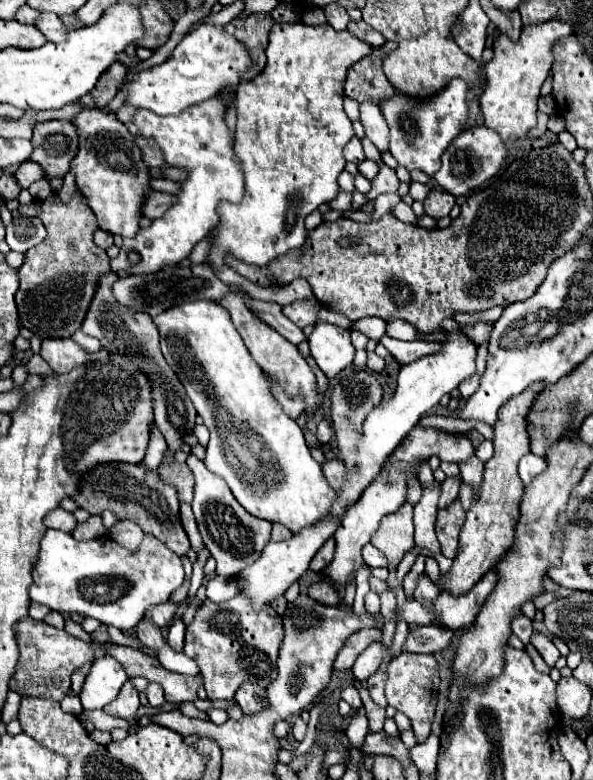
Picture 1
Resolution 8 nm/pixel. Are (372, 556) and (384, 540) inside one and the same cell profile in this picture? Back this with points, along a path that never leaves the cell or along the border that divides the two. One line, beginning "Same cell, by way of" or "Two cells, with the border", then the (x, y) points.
Two cells, with the border (371, 542), (372, 545), (374, 545), (374, 547), (377, 547), (383, 553), (383, 556), (386, 557), (386, 561), (388, 562), (387, 567)

